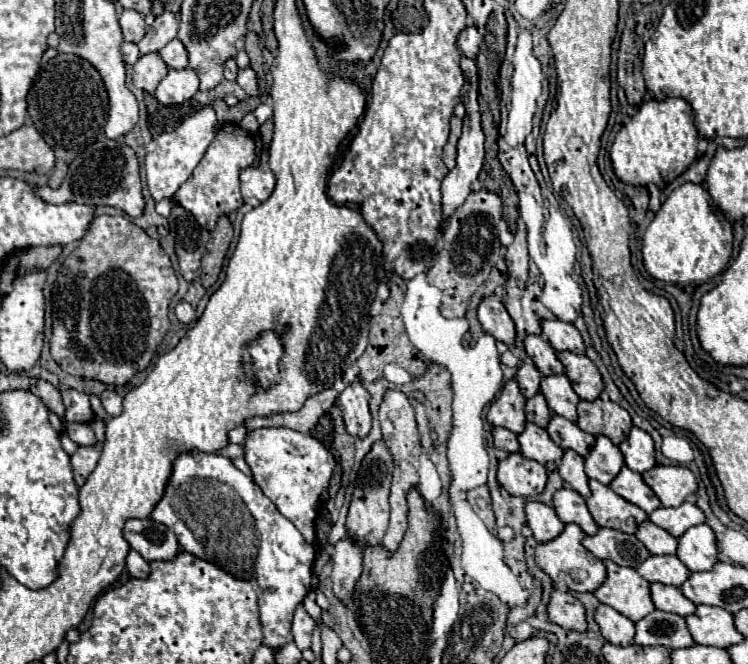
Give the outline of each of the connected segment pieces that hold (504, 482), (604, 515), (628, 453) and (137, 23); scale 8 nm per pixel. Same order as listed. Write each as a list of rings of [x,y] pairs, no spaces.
[[[510,454],[506,460],[500,460],[498,482],[512,496],[532,498],[544,492],[548,474],[536,460],[528,460],[522,454]]]
[[[590,480],[590,490],[592,496],[586,502],[598,526],[620,530],[626,534],[636,534],[638,526],[648,520],[648,514],[642,508],[612,492],[610,486]]]
[[[632,428],[628,440],[620,444],[620,450],[624,454],[626,466],[634,472],[646,472],[656,466],[656,450],[654,450],[654,440],[650,438],[648,432],[642,428]]]
[[[122,10],[120,12],[120,28],[122,28],[126,42],[138,44],[146,34],[144,16],[140,16],[138,12],[132,12],[132,10]]]

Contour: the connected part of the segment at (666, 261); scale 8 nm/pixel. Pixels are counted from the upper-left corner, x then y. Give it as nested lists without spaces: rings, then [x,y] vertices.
[[[686,182],[666,198],[650,222],[642,240],[642,256],[646,270],[654,278],[676,286],[700,286],[728,264],[732,256],[732,226],[704,186]]]

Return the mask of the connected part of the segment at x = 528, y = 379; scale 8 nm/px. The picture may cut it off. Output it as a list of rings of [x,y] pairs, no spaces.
[[[524,362],[524,364],[518,368],[516,382],[520,384],[520,392],[522,392],[526,398],[532,398],[532,396],[538,394],[538,390],[540,390],[542,374],[538,372],[538,368],[536,368],[532,362]]]

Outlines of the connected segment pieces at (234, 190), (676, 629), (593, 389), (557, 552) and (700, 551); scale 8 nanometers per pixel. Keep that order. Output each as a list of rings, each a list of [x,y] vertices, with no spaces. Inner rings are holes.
[[[226,124],[216,132],[216,138],[208,146],[204,158],[194,168],[192,176],[176,190],[174,200],[188,212],[196,216],[204,228],[212,230],[216,220],[222,214],[230,214],[242,206],[242,194],[240,194],[240,172],[248,166],[252,166],[256,154],[254,154],[254,140],[236,124]]]
[[[654,610],[640,622],[636,622],[636,644],[640,646],[666,646],[666,648],[690,648],[696,642],[686,626],[686,620],[678,614]]]
[[[560,352],[558,360],[564,364],[566,376],[570,378],[574,392],[582,400],[596,400],[600,396],[604,388],[602,376],[588,356],[580,356],[574,352]]]
[[[566,524],[564,532],[546,542],[546,544],[538,544],[536,548],[536,564],[554,580],[554,582],[566,582],[570,590],[574,592],[594,592],[598,590],[604,580],[606,580],[606,568],[604,568],[604,562],[600,558],[596,558],[594,554],[590,554],[584,546],[582,546],[582,540],[584,540],[584,532],[580,526],[576,524]]]
[[[698,524],[688,528],[684,536],[678,540],[676,556],[692,570],[702,572],[710,570],[718,562],[718,548],[716,536],[708,524]]]

